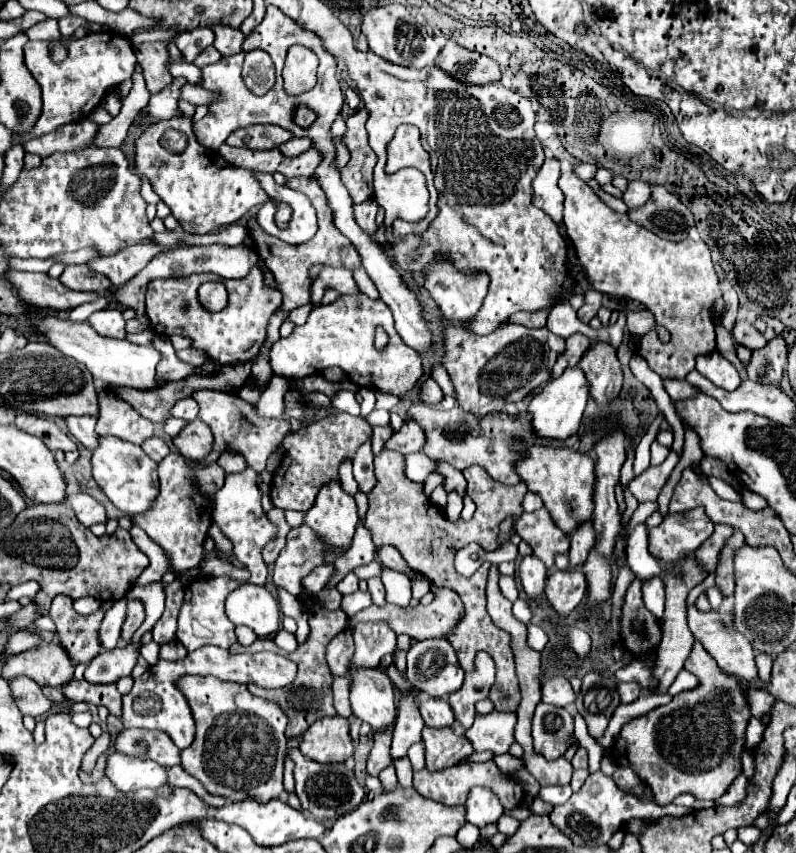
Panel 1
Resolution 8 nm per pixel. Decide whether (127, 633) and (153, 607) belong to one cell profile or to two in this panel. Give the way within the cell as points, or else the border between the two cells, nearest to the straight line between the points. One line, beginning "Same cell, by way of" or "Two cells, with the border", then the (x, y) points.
Two cells, with the border (128, 600), (139, 599), (139, 601), (142, 601), (146, 613), (145, 621), (143, 621), (141, 627), (133, 635), (131, 642)

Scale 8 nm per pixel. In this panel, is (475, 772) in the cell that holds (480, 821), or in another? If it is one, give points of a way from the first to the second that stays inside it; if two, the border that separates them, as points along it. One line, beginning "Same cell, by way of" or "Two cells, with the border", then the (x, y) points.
Two cells, with the border (464, 805), (473, 787), (486, 787), (497, 795), (503, 804), (504, 810)

